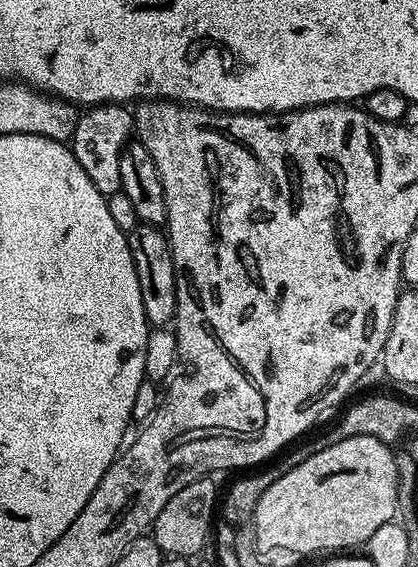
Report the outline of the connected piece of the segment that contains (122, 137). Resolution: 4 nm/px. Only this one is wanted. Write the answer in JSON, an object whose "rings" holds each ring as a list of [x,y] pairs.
{"rings":[[[122,103],[95,105],[87,108],[79,116],[72,138],[75,165],[84,167],[84,171],[88,175],[88,179],[92,179],[96,191],[103,193],[106,198],[121,190],[120,155],[136,133],[134,113],[126,109],[129,108]]]}

